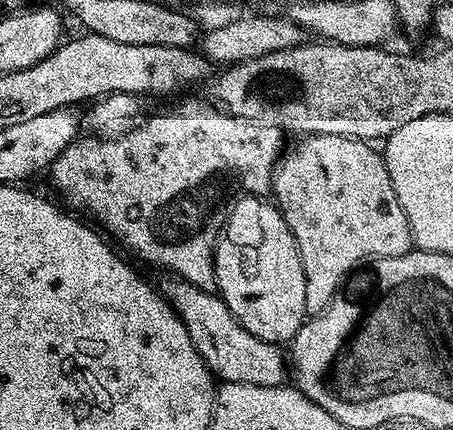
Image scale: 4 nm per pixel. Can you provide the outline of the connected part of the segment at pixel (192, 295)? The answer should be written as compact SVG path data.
M167 278L161 284L161 291L163 297L171 301L181 322L185 322L189 338L193 338L193 346L197 346L197 354L201 354L212 376L223 382L274 388L286 381L283 379L289 376L289 360L284 349L273 342L265 342L265 338L257 338L257 334L249 334L249 330L245 330L231 314L229 306L225 306L222 296L178 278Z

